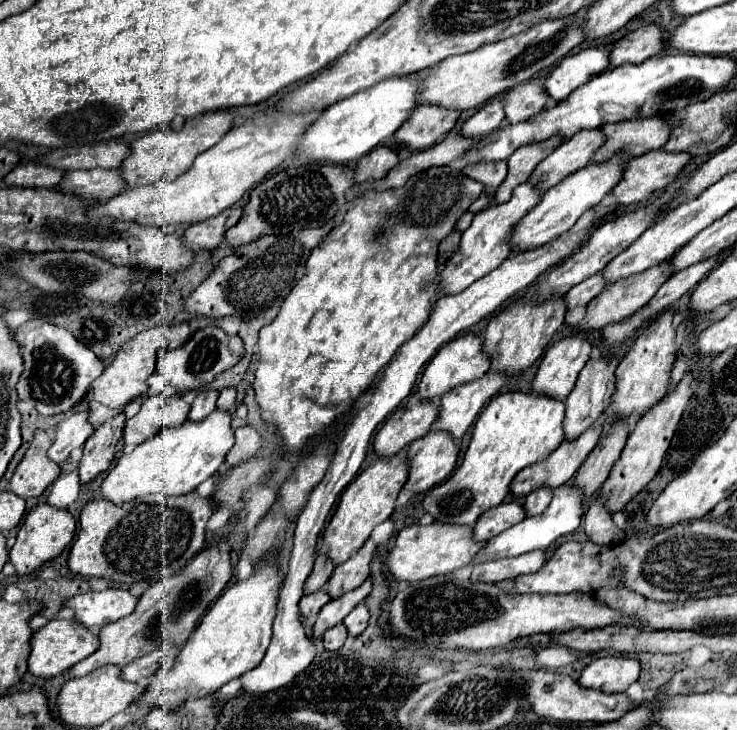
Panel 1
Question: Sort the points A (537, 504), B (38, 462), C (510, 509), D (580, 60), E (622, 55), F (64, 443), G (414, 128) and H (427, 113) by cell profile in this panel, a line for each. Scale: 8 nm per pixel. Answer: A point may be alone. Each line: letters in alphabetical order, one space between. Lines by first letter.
A
B
C
D
E
F
G H

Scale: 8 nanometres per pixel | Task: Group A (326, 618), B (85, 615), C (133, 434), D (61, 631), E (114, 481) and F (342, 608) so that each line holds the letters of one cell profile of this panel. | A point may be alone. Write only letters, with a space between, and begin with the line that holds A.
A F
B
C
D
E

